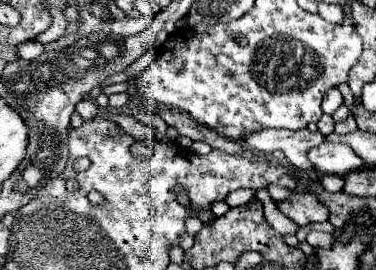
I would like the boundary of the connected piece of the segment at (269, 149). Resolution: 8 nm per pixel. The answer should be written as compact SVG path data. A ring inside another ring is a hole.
M258 129L250 135L246 135L248 147L252 151L264 153L264 155L272 155L276 149L286 153L286 159L296 165L298 169L308 169L308 149L320 145L324 141L324 135L320 131L312 133L308 129L298 129L298 131L290 131L290 129Z

